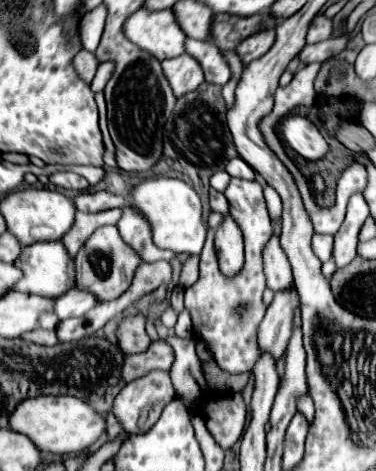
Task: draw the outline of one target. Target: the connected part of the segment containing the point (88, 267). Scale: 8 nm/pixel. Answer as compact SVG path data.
M102 226L92 234L92 238L88 238L84 248L80 248L80 252L76 254L76 286L96 292L100 300L118 298L124 290L128 290L142 262L144 260L140 258L140 254L120 238L116 226Z

